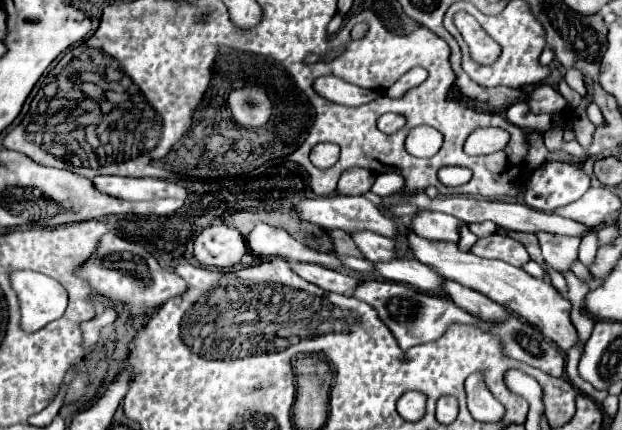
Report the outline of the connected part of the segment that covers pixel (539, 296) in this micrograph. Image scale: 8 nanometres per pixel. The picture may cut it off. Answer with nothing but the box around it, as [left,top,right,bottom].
[409,232,579,352]

